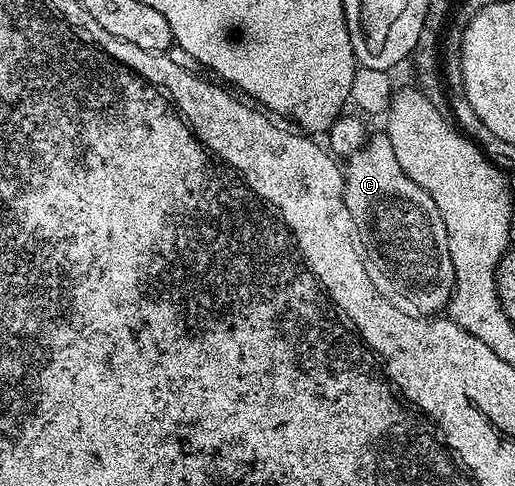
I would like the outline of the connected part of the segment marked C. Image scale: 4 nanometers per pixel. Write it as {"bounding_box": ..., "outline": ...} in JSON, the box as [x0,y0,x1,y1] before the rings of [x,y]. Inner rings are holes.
{"bounding_box":[342,133,456,317],"outline":[[[387,133],[369,134],[361,149],[353,152],[347,163],[342,171],[344,177],[342,207],[343,210],[348,210],[348,215],[356,226],[366,277],[370,277],[381,300],[402,313],[417,317],[432,317],[443,312],[452,297],[456,278],[454,265],[450,261],[446,225],[442,221],[442,213],[438,213],[438,205],[434,205],[426,189],[422,189],[414,181],[410,181],[410,177],[406,177],[402,165],[398,165],[398,157],[394,157],[394,145],[390,145]]]}

